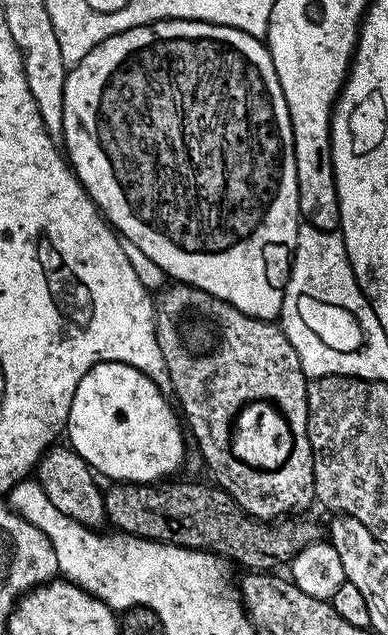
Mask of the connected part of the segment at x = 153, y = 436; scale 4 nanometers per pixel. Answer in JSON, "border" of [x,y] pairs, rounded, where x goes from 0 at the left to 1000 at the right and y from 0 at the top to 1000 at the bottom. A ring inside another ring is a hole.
{"border":[[[299,569],[255,570],[229,583],[219,597],[209,597],[209,603],[198,603],[188,635],[173,649],[168,688],[183,693],[175,694],[180,706],[191,707],[198,717],[209,717],[209,723],[219,723],[219,729],[235,734],[247,746],[268,745],[286,761],[387,764],[448,753],[448,745],[472,732],[477,676],[454,639],[436,625],[430,633],[428,624],[433,625],[433,620],[405,603],[394,603],[384,591],[353,584],[353,578],[332,578]]]}

